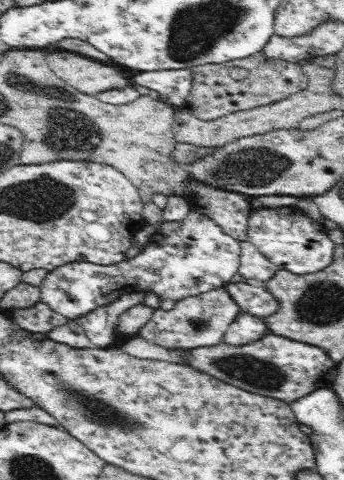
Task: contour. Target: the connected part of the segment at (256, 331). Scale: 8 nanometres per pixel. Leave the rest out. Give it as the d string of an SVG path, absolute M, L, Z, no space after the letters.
M242 312L237 314L235 321L232 321L231 325L229 325L223 342L233 346L249 345L251 342L259 341L268 333L270 331L268 331L264 318Z

